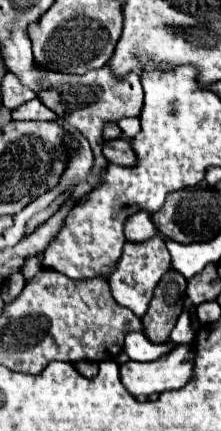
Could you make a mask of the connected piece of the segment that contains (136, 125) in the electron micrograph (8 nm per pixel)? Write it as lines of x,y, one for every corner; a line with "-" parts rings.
139,117
122,118
118,125
122,129
123,138
125,139
133,138
141,130

